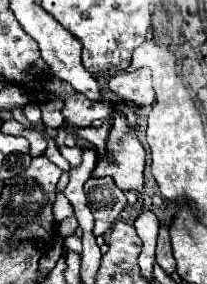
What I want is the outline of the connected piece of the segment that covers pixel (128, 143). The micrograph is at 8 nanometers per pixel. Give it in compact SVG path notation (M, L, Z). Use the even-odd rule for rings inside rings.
M112 104L112 112L110 112L108 120L110 120L112 126L110 126L110 134L106 138L106 154L98 156L96 166L92 170L92 176L96 176L96 178L98 176L110 176L118 184L118 188L122 192L134 190L140 196L142 190L144 190L144 174L142 174L142 170L144 170L146 152L144 152L144 148L142 148L142 144L140 144L140 140L136 136L136 130L130 128L130 124L126 122L126 116L122 112L118 112L114 108L114 104Z

